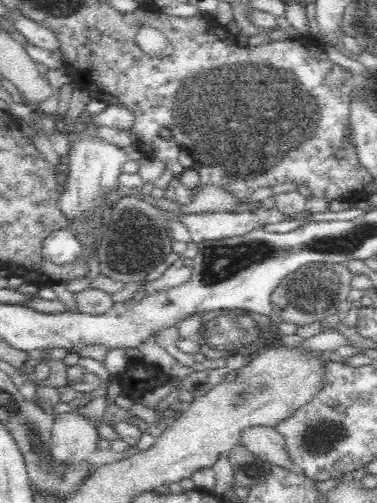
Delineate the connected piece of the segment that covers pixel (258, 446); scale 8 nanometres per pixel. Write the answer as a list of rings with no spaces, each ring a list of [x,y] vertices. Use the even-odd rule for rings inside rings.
[[[262,425],[246,427],[242,429],[239,443],[254,453],[262,462],[267,462],[271,466],[282,466],[296,474],[303,474],[302,469],[291,464],[290,456],[286,456],[282,436],[279,435],[276,428]]]

